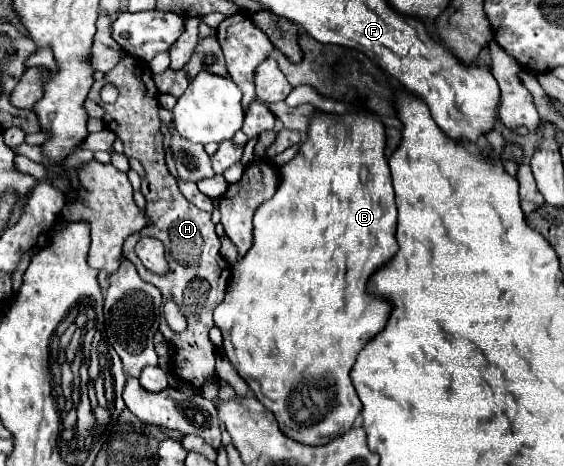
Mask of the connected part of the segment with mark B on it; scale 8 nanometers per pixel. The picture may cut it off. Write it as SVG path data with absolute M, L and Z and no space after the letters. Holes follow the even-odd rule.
M317 113L311 117L311 127L309 127L309 139L301 143L299 153L281 167L281 181L277 187L277 193L259 205L255 211L255 241L253 247L241 257L231 271L225 299L215 307L213 311L213 321L223 333L223 351L237 369L237 373L247 381L255 397L269 409L273 411L279 429L293 441L303 443L303 445L325 445L337 435L343 435L349 431L353 425L355 417L361 411L361 401L355 393L355 387L351 383L349 371L355 363L357 353L371 341L371 337L377 333L377 329L383 329L389 317L389 303L381 299L373 299L365 293L365 283L369 275L379 269L383 263L387 263L395 251L397 251L397 241L395 241L395 225L397 225L397 207L395 207L395 193L391 187L391 173L387 167L387 159L383 155L385 149L385 131L383 123L373 117L373 115L327 115L327 113ZM325 391L331 391L329 397L325 397Z

